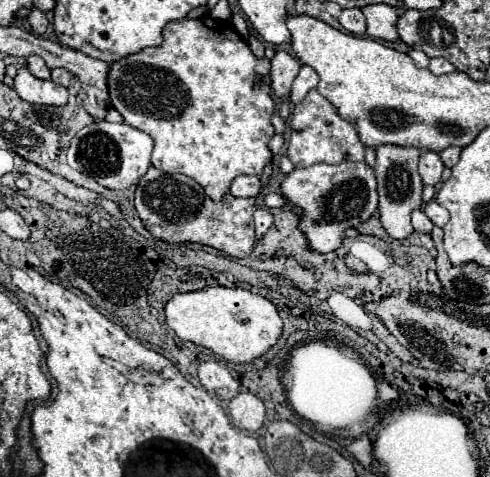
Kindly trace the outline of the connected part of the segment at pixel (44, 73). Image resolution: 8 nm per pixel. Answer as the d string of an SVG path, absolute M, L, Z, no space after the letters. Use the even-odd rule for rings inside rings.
M30 55L28 57L28 69L38 79L50 79L50 69L46 67L46 63L40 55Z

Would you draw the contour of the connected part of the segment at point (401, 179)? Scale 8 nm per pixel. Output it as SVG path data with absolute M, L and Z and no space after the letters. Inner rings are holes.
M380 145L376 149L376 179L378 179L378 195L380 195L380 221L390 237L406 239L412 235L410 213L422 207L422 189L424 183L418 173L420 151L416 147L400 147L400 145Z

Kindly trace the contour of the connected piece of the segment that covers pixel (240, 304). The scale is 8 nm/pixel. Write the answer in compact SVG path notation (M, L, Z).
M206 287L200 291L176 293L164 307L166 323L182 341L192 341L224 357L230 363L250 363L266 353L282 333L282 319L266 297L238 287Z

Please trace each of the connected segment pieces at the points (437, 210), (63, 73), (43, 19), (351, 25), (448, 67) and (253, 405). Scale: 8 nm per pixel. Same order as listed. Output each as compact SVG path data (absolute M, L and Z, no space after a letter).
M430 201L430 203L426 203L426 207L424 207L424 213L430 217L430 221L434 223L434 225L438 225L438 227L444 227L446 223L448 223L448 219L450 219L450 215L448 215L448 211L444 209L444 207L440 207L436 201Z
M52 69L52 81L60 83L62 87L70 87L75 78L76 76L66 69Z
M32 7L30 15L28 15L28 23L30 23L30 27L32 27L32 33L42 35L42 33L46 31L46 27L48 27L48 17L46 17L46 13L42 13L40 9Z
M342 9L338 21L346 31L350 31L354 35L364 35L366 33L366 19L364 19L360 9Z
M444 57L430 59L430 65L428 65L428 69L430 69L434 75L446 75L446 73L452 73L452 71L456 71L456 67L452 67L452 63L448 63L448 59L444 59Z
M242 391L228 403L228 407L230 407L230 415L234 419L234 425L238 429L258 431L264 425L266 411L264 411L264 403L260 397L252 395L248 391Z

